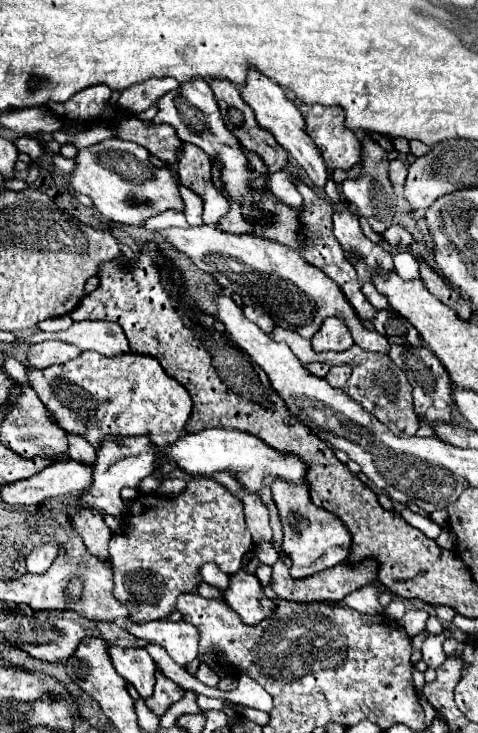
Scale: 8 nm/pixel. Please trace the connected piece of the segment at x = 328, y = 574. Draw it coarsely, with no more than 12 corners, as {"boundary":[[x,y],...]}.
{"boundary":[[282,560],[272,566],[272,590],[292,602],[344,600],[376,584],[376,560],[340,566],[304,580]]}

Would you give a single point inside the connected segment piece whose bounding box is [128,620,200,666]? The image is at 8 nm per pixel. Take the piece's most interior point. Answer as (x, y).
(180, 639)

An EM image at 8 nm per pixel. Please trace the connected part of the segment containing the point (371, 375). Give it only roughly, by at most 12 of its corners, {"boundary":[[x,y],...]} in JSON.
{"boundary":[[274,324],[302,364],[348,364],[346,392],[402,438],[420,428],[412,386],[386,354],[356,344],[314,352],[296,330]]}

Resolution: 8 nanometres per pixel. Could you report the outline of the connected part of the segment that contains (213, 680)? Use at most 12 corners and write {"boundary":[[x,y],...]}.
{"boundary":[[204,662],[198,666],[194,678],[206,686],[216,686],[216,676]]}

